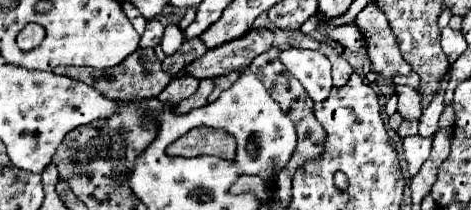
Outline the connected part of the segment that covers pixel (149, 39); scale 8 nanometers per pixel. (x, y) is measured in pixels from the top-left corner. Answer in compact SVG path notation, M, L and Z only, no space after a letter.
M157 19L147 21L147 27L145 27L145 33L141 35L139 47L141 49L145 49L145 47L157 47L161 43L161 39L163 39L163 31L165 31L165 27Z

